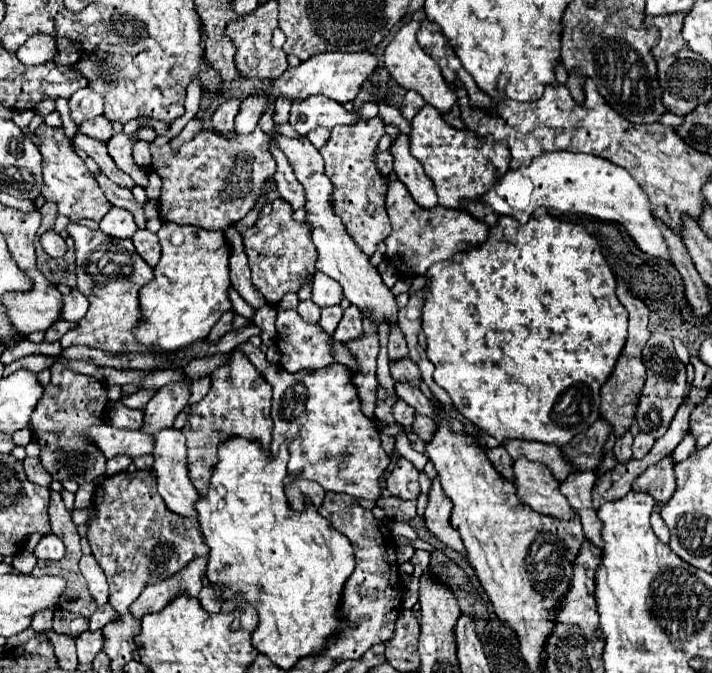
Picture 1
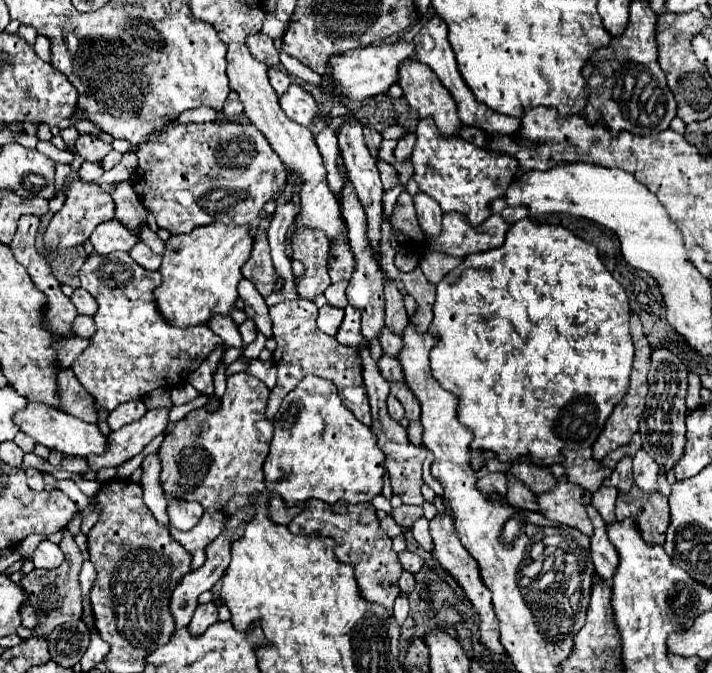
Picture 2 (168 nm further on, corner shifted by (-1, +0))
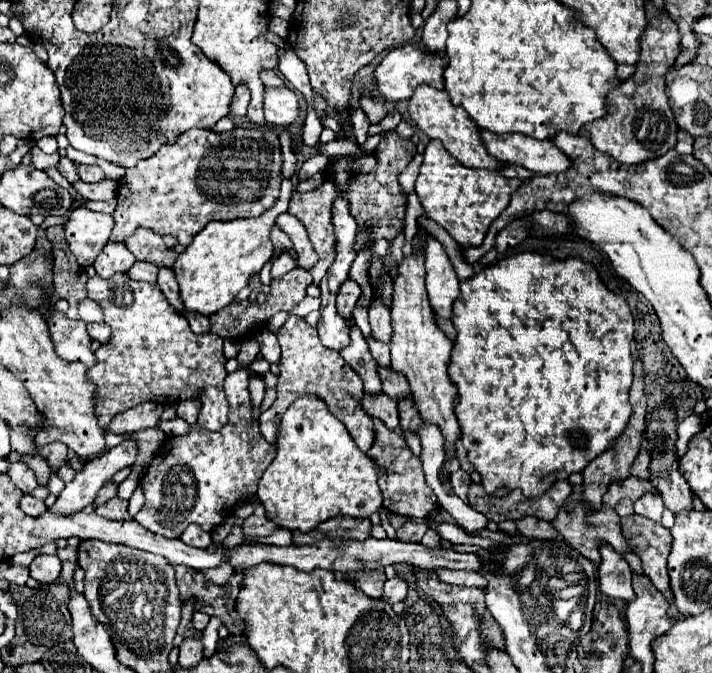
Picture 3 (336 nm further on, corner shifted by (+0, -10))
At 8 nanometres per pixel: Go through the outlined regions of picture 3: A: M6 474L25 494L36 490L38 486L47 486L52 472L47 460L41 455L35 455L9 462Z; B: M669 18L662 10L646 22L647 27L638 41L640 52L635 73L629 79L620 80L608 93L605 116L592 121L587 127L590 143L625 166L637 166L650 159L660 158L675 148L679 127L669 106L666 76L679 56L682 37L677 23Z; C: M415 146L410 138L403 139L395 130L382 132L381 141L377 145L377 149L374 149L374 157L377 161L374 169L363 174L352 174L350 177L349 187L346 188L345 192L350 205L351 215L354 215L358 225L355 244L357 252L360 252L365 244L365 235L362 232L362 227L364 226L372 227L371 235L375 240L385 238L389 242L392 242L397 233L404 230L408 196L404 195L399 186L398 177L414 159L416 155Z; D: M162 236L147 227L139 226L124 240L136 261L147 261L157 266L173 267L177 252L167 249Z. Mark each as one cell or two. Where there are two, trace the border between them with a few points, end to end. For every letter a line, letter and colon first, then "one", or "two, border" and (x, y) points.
A: two, border (23, 459), (26, 466), (33, 473), (38, 485)
B: one
C: one
D: one

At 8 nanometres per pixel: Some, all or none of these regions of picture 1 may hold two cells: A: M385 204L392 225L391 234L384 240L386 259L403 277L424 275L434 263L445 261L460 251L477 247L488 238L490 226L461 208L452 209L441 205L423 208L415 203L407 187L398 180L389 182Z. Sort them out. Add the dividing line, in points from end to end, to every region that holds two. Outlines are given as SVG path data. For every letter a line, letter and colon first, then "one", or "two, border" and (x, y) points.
A: one

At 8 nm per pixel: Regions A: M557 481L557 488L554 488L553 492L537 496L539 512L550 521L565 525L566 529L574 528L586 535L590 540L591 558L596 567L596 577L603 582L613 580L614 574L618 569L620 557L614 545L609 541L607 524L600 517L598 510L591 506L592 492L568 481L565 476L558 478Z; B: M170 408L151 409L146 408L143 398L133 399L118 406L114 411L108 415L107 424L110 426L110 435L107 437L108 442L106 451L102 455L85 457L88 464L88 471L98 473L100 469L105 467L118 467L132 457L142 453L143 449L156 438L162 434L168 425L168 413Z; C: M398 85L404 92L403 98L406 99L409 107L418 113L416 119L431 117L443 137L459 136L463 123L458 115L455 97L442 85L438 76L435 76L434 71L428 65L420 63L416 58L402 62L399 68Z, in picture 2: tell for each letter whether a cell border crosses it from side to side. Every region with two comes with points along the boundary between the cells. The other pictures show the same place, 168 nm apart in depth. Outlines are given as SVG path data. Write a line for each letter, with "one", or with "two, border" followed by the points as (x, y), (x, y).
A: two, border (590, 505), (586, 509), (587, 517), (592, 526), (590, 538)
B: two, border (149, 410), (139, 419), (111, 431)
C: one

